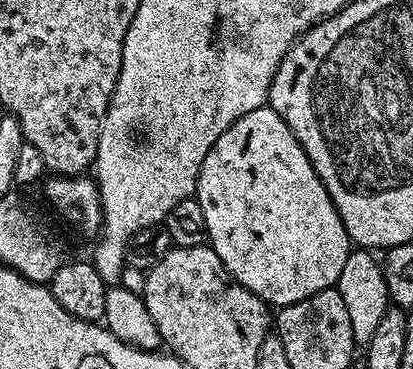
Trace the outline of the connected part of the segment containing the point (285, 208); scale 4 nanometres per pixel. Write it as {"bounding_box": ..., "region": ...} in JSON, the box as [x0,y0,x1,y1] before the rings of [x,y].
{"bounding_box":[194,107,350,307],"region":[[[270,107],[255,109],[246,115],[242,115],[220,136],[218,143],[214,143],[214,147],[210,147],[196,180],[194,196],[199,201],[202,212],[206,215],[207,244],[224,264],[224,269],[228,272],[229,278],[237,281],[242,287],[249,289],[254,295],[258,295],[261,299],[267,301],[269,306],[283,307],[293,305],[318,291],[333,288],[339,282],[342,275],[342,266],[346,263],[350,252],[348,232],[334,207],[334,203],[330,199],[330,195],[326,191],[326,187],[322,183],[322,179],[318,179],[318,175],[314,171],[306,151],[302,151],[302,143],[298,143],[298,139],[290,131],[290,127],[286,127],[286,123]]]}

